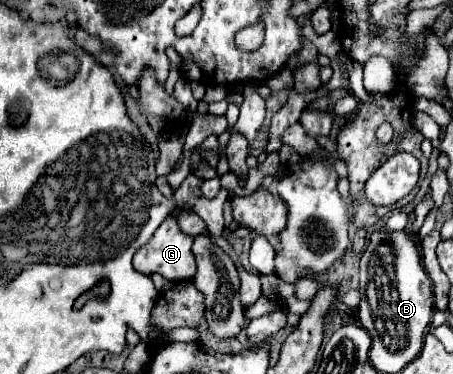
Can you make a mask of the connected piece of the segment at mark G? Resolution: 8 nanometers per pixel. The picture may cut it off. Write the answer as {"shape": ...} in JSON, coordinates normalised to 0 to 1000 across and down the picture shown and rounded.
{"shape":[[[380,575],[366,580],[336,639],[296,682],[296,714],[322,735],[353,730],[371,751],[424,746],[433,730],[424,634],[393,612]]]}

